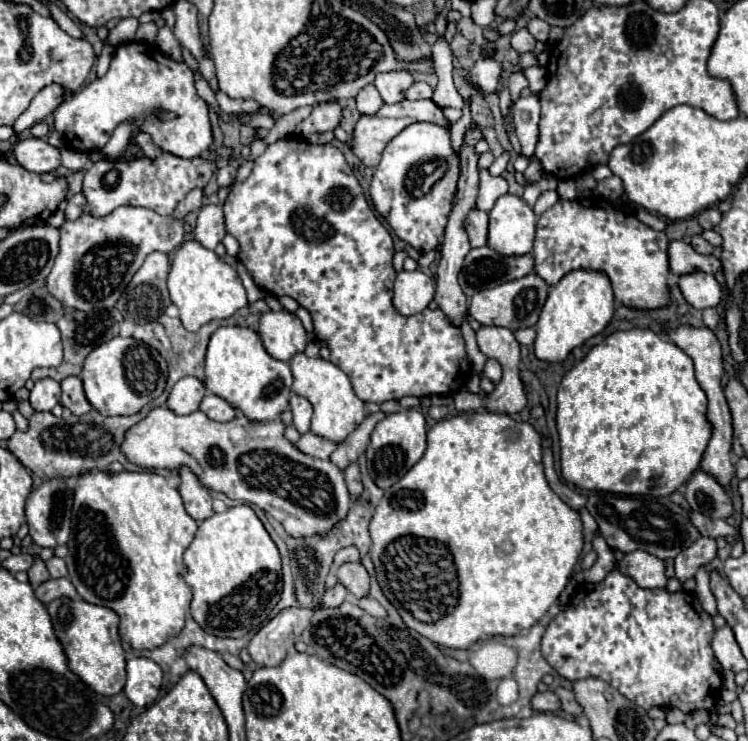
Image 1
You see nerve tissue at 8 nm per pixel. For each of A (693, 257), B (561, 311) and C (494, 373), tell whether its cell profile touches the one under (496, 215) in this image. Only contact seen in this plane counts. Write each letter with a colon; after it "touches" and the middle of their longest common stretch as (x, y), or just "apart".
A: apart
B: apart
C: apart

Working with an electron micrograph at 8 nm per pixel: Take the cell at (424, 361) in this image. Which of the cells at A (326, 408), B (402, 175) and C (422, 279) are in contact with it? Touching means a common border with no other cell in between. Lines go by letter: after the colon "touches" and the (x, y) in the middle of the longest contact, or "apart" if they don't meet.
A: touches (349, 380)
B: touches (379, 216)
C: touches (393, 302)

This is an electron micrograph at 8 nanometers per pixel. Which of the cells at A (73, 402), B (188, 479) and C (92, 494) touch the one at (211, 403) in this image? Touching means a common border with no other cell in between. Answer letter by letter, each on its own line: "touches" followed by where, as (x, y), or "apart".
A: apart
B: apart
C: apart

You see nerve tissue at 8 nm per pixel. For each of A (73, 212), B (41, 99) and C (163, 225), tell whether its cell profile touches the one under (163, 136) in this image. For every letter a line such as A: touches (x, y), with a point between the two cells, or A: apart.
A: apart
B: touches (60, 102)
C: apart

